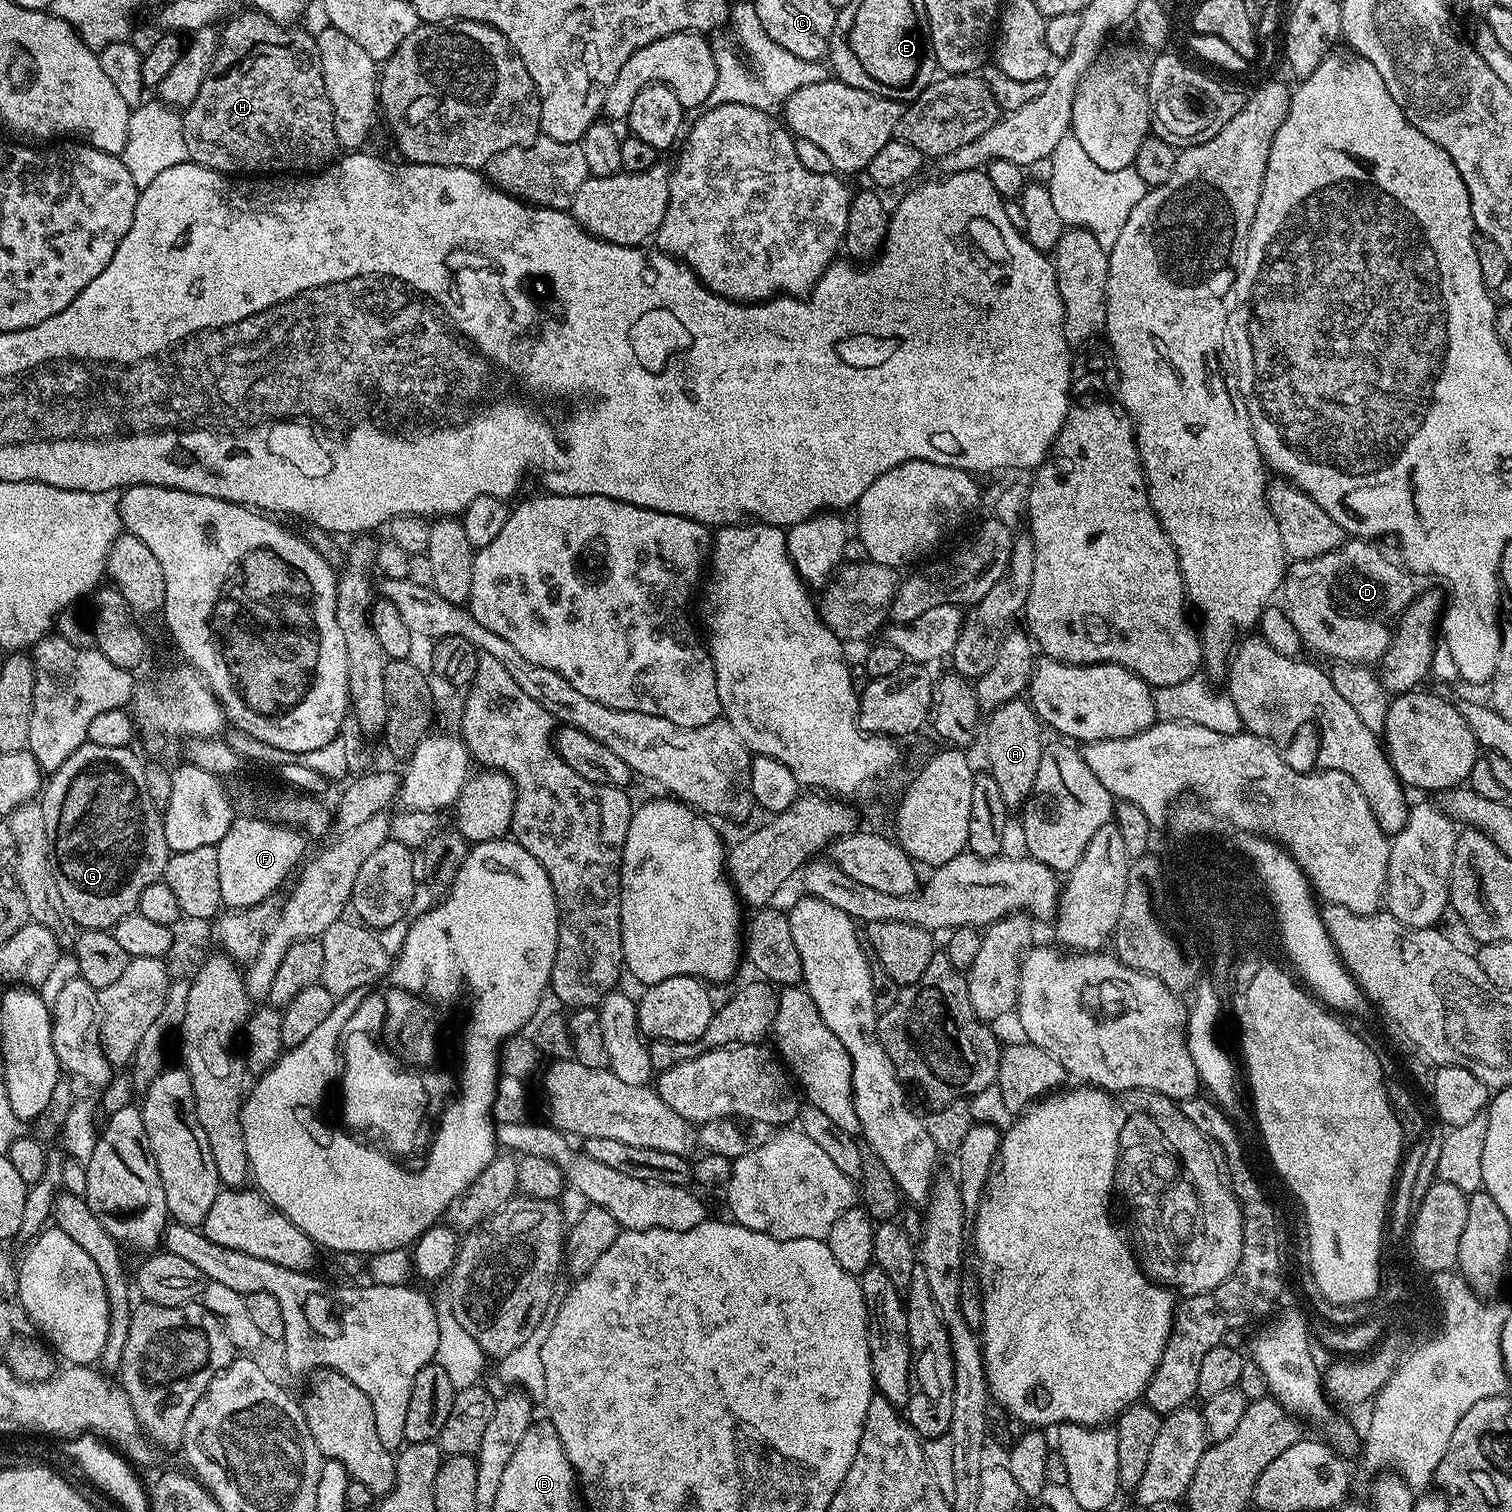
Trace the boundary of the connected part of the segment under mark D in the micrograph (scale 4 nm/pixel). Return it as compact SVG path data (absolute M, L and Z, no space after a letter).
M1348 538L1342 547L1330 550L1318 558L1293 560L1287 565L1287 579L1300 580L1300 600L1286 604L1286 611L1294 622L1294 630L1298 630L1301 645L1307 651L1309 648L1314 655L1325 656L1331 662L1341 664L1372 666L1375 660L1376 663L1383 661L1386 650L1392 646L1394 621L1414 595L1413 577L1407 567L1401 566L1395 559L1392 561L1372 544L1375 543L1364 538Z

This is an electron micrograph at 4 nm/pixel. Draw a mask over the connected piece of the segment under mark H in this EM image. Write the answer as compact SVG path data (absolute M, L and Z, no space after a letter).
M247 11L233 15L223 25L225 28L219 29L209 76L202 78L202 90L198 90L198 98L194 98L190 107L183 109L188 160L193 165L209 168L217 174L315 173L331 165L338 156L334 114L326 94L326 82L322 78L322 62L316 37L311 31L308 33L304 28L296 28L300 26L280 24L263 12Z

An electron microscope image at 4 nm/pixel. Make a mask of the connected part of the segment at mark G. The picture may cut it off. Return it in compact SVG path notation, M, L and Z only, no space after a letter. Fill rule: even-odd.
M83 744L58 771L47 777L42 788L42 814L46 814L46 838L52 855L54 882L62 893L62 902L70 910L77 929L111 930L122 918L136 911L142 890L161 879L170 855L161 809L154 806L146 791L145 761L132 753L131 747L94 746Z

